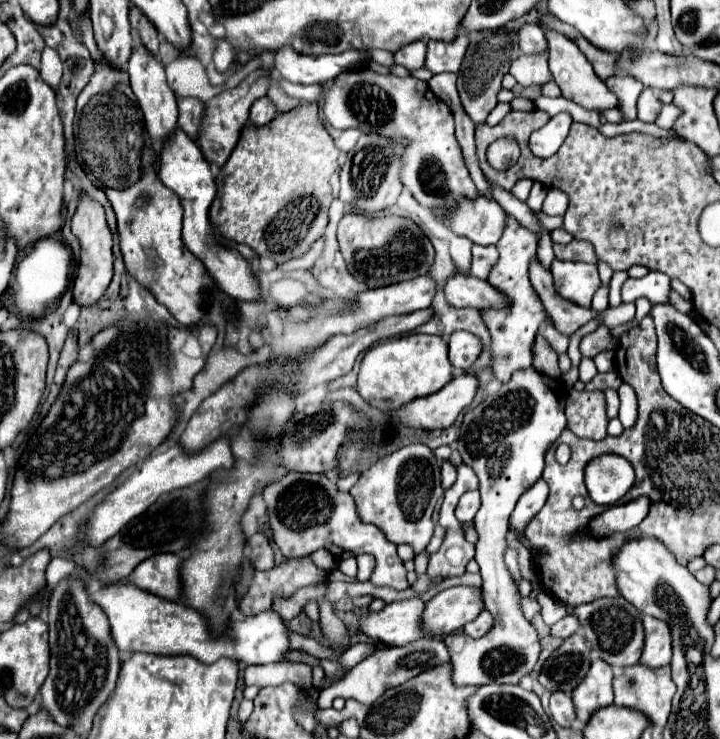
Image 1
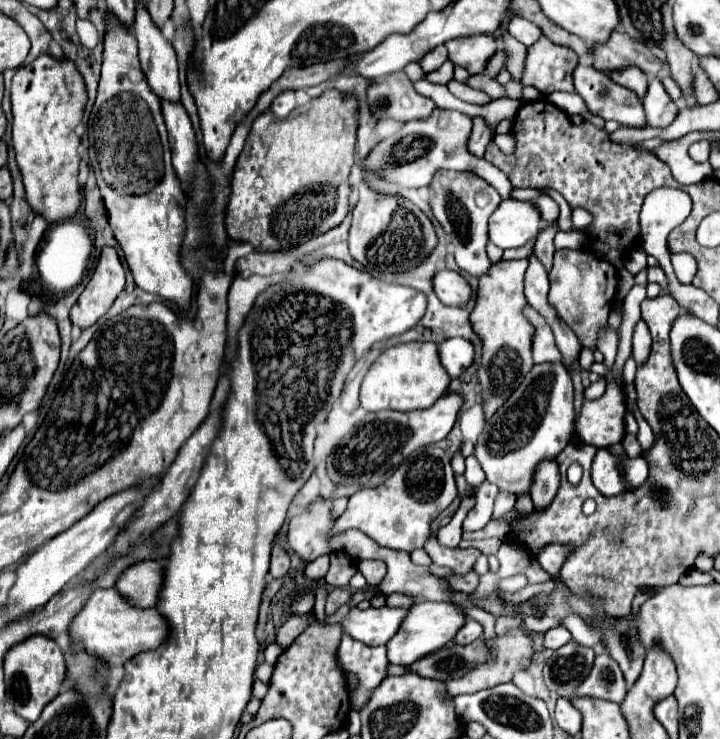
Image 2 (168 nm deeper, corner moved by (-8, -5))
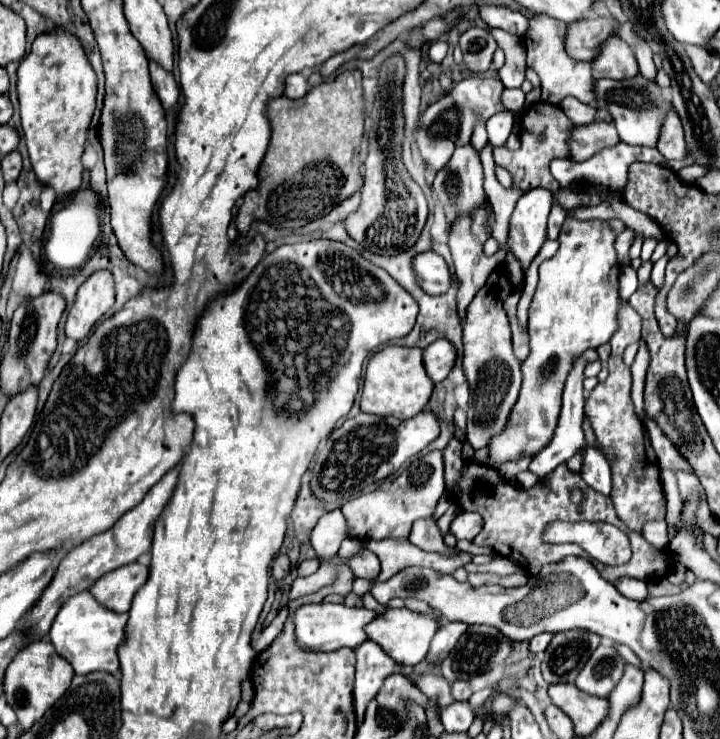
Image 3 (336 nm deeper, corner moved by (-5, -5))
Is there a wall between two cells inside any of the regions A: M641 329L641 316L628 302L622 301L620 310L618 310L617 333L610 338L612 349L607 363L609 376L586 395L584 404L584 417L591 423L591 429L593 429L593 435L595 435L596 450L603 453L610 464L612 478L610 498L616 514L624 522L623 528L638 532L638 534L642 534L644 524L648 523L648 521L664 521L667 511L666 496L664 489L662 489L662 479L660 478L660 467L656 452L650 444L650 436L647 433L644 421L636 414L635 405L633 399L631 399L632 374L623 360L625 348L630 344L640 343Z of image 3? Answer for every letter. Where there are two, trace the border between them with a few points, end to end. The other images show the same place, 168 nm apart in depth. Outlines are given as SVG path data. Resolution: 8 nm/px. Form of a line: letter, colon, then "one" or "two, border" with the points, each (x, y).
A: one

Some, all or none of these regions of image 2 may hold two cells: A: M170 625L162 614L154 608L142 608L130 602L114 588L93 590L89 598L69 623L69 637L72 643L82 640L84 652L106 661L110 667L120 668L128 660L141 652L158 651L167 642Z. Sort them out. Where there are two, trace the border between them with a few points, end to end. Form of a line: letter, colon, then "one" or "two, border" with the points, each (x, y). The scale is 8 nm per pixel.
A: one

